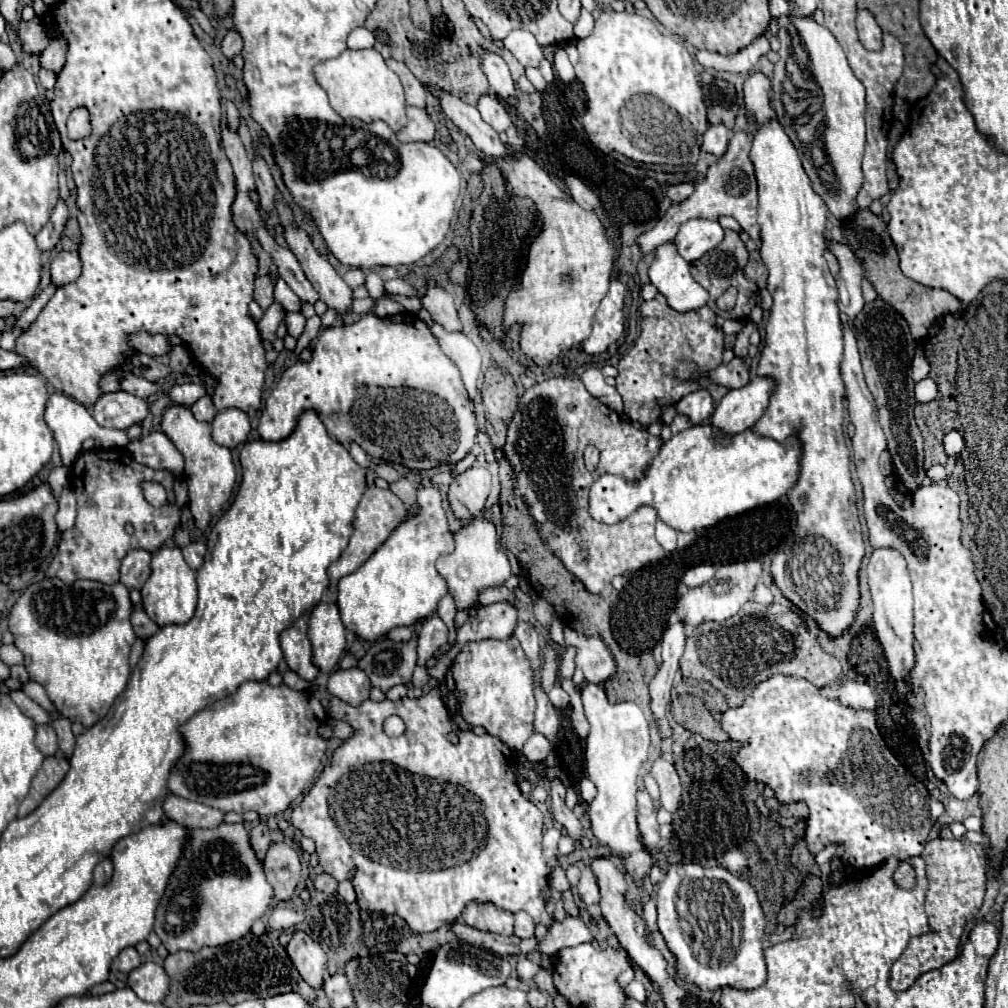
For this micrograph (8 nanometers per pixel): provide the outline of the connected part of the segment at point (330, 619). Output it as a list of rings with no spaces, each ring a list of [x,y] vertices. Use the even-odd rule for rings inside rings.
[[[319,603],[309,621],[313,665],[323,673],[331,673],[345,649],[345,625],[341,623],[337,605]]]

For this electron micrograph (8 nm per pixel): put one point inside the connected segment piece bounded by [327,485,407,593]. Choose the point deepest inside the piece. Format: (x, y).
(379, 512)

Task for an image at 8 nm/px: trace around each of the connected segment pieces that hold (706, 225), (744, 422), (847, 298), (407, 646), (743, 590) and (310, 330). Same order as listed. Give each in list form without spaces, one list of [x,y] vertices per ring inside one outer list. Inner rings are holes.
[[[689,219],[681,225],[675,245],[685,261],[695,261],[715,249],[725,237],[725,229],[713,219]]]
[[[755,377],[745,387],[729,391],[723,401],[717,403],[709,423],[727,435],[737,435],[751,429],[767,409],[771,385],[771,379]]]
[[[827,239],[827,249],[839,261],[839,273],[835,277],[837,289],[839,289],[839,311],[843,315],[847,315],[847,319],[853,321],[865,303],[863,295],[861,295],[863,267],[861,267],[861,263],[857,263],[857,259],[847,243]]]
[[[413,631],[413,639],[409,643],[377,639],[357,667],[363,669],[369,675],[371,685],[383,693],[393,685],[409,683],[417,663],[417,639],[417,631]]]
[[[741,561],[733,565],[723,565],[715,573],[713,581],[689,589],[675,605],[675,615],[683,625],[701,625],[703,621],[725,621],[733,617],[743,603],[747,603],[753,595],[753,589],[761,575],[761,563],[759,561]]]
[[[315,315],[315,317],[307,319],[305,331],[303,331],[303,335],[297,339],[297,345],[293,350],[294,354],[299,356],[305,347],[309,347],[309,343],[311,343],[311,341],[313,341],[313,339],[319,335],[319,331],[321,331],[321,321],[319,321],[319,315]]]

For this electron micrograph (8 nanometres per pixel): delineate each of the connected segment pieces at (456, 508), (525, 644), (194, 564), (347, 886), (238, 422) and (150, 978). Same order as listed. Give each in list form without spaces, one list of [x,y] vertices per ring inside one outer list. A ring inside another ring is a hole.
[[[471,467],[457,475],[449,487],[449,505],[459,521],[471,521],[483,515],[485,501],[491,493],[491,473],[485,467]]]
[[[517,623],[515,625],[515,631],[513,635],[517,637],[517,641],[521,643],[529,663],[531,663],[531,669],[533,669],[533,685],[535,687],[541,687],[541,647],[539,647],[539,635],[535,631],[535,627],[531,623]]]
[[[191,543],[191,545],[183,547],[181,551],[183,551],[183,557],[185,557],[187,565],[191,569],[199,569],[201,563],[203,563],[203,557],[205,557],[207,547],[205,547],[205,543]]]
[[[349,880],[339,883],[337,896],[346,903],[352,903],[356,901],[356,893]]]
[[[227,409],[225,413],[217,413],[213,419],[213,441],[227,449],[235,449],[239,443],[245,443],[249,431],[249,419],[239,409]]]
[[[149,961],[129,973],[127,987],[131,987],[139,999],[159,1003],[169,991],[169,977],[161,965]]]

